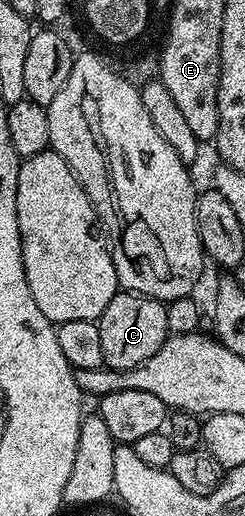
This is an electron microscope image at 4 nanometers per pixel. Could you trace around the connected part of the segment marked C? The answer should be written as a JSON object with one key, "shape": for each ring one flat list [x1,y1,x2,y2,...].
{"shape":[[124,289,118,290,117,295,111,297,111,305,103,309,95,322,99,329,99,341,103,345,105,367,111,370,125,371,143,365,170,336,165,303]]}

